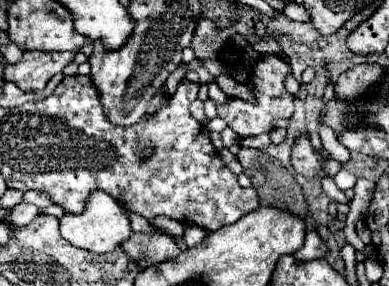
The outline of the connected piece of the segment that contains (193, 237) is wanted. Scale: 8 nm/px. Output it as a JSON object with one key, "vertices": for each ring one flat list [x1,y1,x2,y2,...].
{"vertices":[[189,223,189,225,185,225,185,233,183,233,181,239,185,241,187,247,197,247,197,245,203,241,205,235,207,235,205,227,199,227,199,225,195,225,195,223]]}

